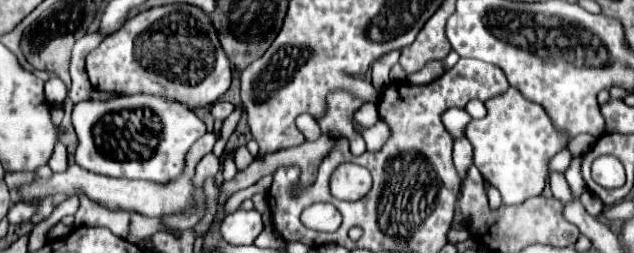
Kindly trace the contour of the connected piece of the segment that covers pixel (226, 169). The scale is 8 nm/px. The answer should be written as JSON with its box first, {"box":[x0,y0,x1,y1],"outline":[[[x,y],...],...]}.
{"box":[223,151,237,181],"outline":[[[229,151],[229,153],[225,153],[225,159],[223,159],[223,178],[225,181],[229,181],[235,177],[235,173],[237,173],[237,169],[235,169],[235,165],[233,165],[233,153],[235,151]]]}

